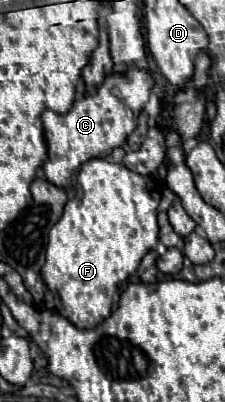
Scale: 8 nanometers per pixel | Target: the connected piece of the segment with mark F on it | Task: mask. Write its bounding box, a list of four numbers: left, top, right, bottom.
[41,157,161,329]

